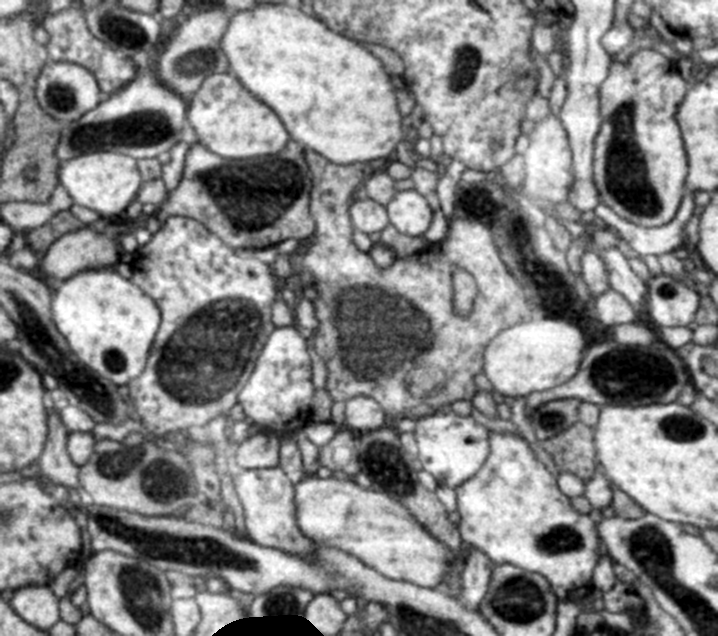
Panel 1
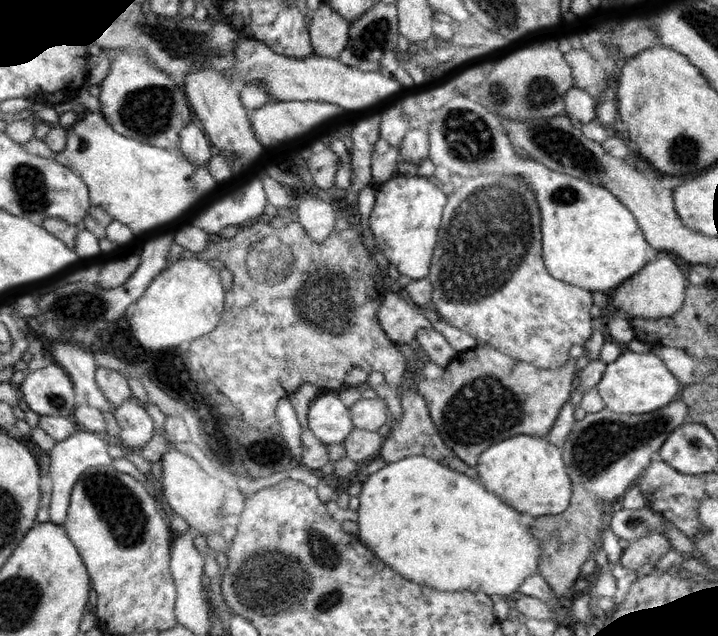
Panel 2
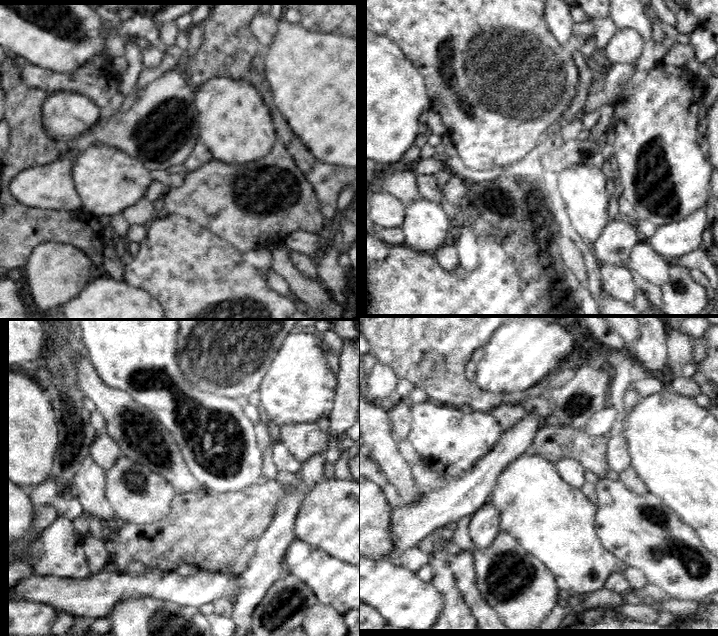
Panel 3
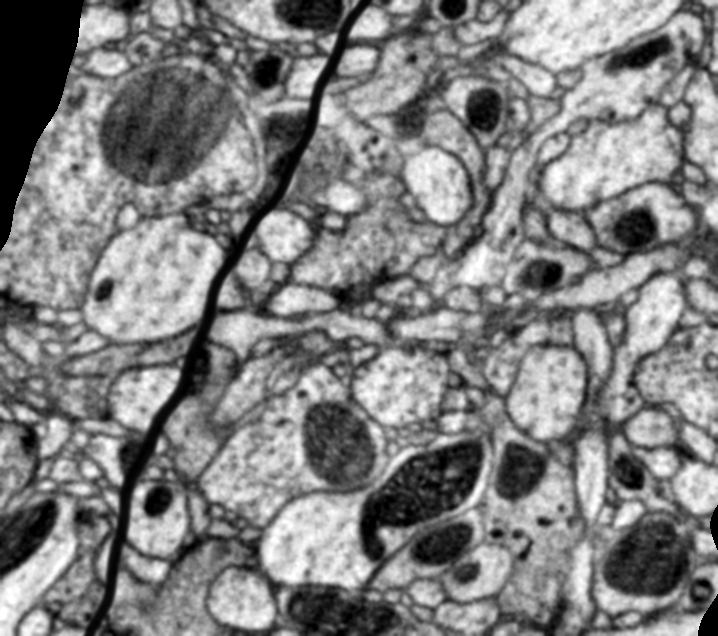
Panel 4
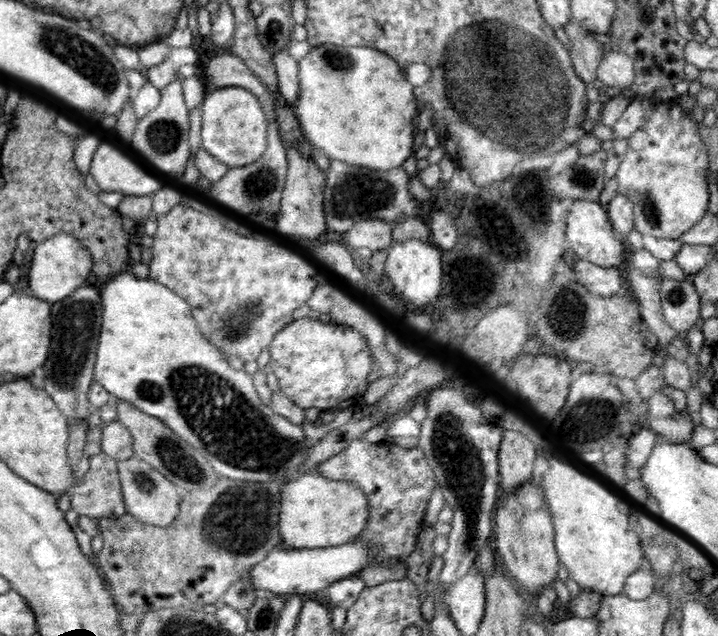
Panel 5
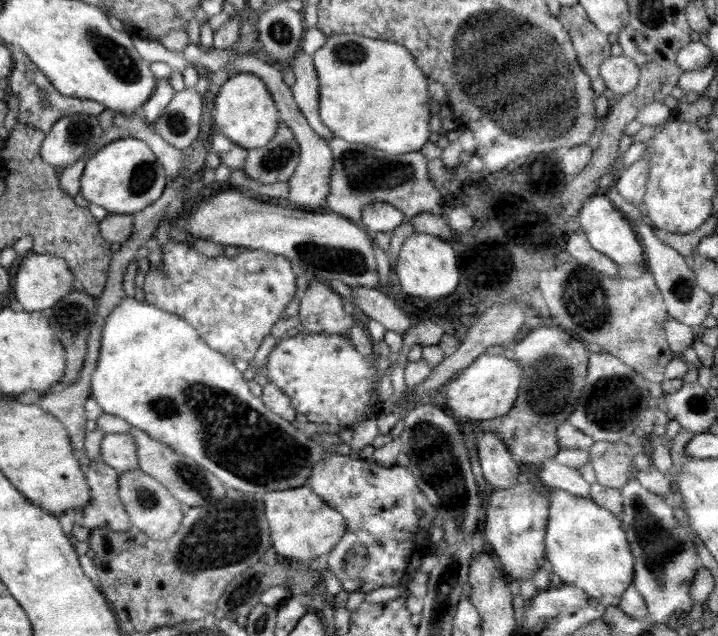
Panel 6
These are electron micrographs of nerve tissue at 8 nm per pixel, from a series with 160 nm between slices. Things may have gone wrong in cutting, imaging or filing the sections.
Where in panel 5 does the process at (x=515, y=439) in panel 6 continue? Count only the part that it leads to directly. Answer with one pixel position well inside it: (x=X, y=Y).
(x=544, y=384)

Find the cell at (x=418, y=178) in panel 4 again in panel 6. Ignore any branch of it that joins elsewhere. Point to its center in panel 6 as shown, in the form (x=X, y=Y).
(x=488, y=390)

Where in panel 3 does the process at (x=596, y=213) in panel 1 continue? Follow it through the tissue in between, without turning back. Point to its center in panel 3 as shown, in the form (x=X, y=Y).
(x=675, y=240)

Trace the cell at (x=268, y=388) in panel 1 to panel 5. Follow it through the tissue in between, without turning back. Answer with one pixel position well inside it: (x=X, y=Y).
(x=322, y=366)

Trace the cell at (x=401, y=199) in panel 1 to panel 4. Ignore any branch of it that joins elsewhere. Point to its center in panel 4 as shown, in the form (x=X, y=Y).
(x=283, y=235)

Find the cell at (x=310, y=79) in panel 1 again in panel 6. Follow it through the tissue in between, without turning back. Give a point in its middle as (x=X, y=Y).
(x=371, y=93)

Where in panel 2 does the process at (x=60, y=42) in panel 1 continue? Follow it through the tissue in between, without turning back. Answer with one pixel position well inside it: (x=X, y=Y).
(x=666, y=491)

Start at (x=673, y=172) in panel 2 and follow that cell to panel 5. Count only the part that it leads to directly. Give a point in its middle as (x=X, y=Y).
(x=26, y=429)

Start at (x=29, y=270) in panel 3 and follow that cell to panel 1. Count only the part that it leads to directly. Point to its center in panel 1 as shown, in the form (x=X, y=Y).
(x=85, y=250)

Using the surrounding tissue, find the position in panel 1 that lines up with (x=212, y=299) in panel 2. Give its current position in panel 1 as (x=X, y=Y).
(x=493, y=356)

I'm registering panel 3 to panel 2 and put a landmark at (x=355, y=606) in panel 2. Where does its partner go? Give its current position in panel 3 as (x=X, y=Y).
(x=443, y=30)

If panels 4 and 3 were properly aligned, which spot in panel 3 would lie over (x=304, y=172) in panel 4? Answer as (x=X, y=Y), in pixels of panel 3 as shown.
(x=496, y=242)

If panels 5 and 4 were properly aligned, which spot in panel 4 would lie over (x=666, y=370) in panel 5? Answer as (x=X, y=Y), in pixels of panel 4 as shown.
(x=457, y=16)

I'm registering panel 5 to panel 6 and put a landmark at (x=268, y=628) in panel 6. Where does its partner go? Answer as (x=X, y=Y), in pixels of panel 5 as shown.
(x=272, y=623)

